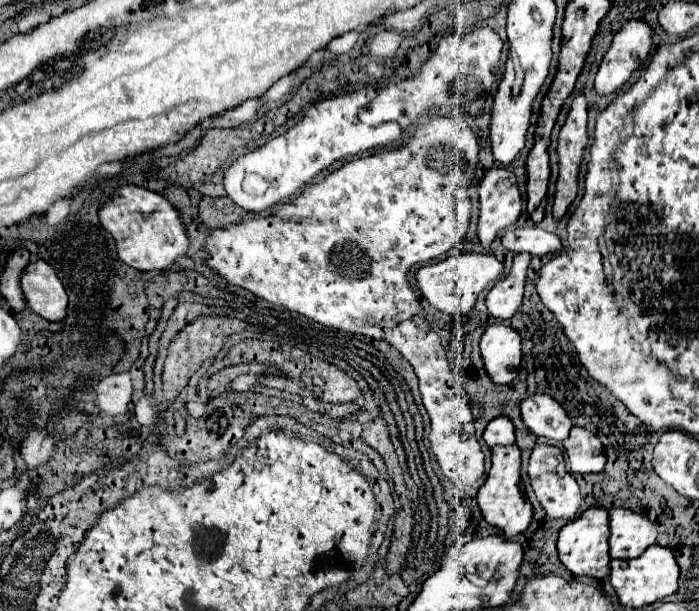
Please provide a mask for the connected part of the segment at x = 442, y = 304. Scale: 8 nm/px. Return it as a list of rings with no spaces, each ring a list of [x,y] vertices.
[[[471,252],[451,255],[445,261],[425,265],[417,271],[415,277],[417,277],[417,285],[423,293],[423,297],[429,301],[429,305],[433,305],[435,309],[439,309],[443,313],[467,315],[475,307],[481,291],[487,285],[499,281],[501,275],[503,275],[503,263],[497,257]]]

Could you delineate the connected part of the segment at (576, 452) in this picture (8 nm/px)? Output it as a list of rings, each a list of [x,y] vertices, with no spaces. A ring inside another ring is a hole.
[[[573,427],[563,443],[571,473],[601,473],[605,467],[605,453],[601,441],[587,429]]]

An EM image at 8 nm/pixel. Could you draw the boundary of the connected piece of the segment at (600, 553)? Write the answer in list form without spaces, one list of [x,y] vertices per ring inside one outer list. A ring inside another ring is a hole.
[[[593,507],[581,513],[579,519],[569,521],[561,531],[559,531],[559,559],[561,563],[575,575],[587,575],[595,579],[603,579],[609,575],[609,513],[607,509]]]

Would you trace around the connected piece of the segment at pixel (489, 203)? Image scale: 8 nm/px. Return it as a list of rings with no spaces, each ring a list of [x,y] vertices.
[[[489,169],[481,179],[479,187],[479,241],[487,249],[491,247],[497,233],[521,217],[523,199],[517,185],[517,177],[505,169]]]

